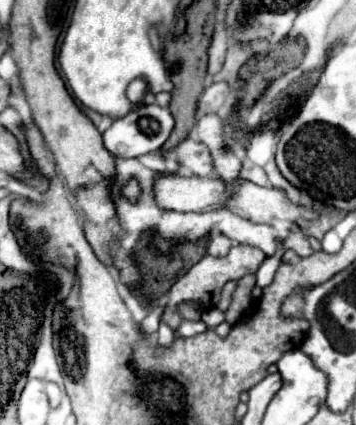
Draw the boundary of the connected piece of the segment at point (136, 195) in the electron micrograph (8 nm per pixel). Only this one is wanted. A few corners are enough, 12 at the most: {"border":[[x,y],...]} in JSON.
{"border":[[137,180],[121,186],[119,194],[135,204],[141,198],[141,186]]}

